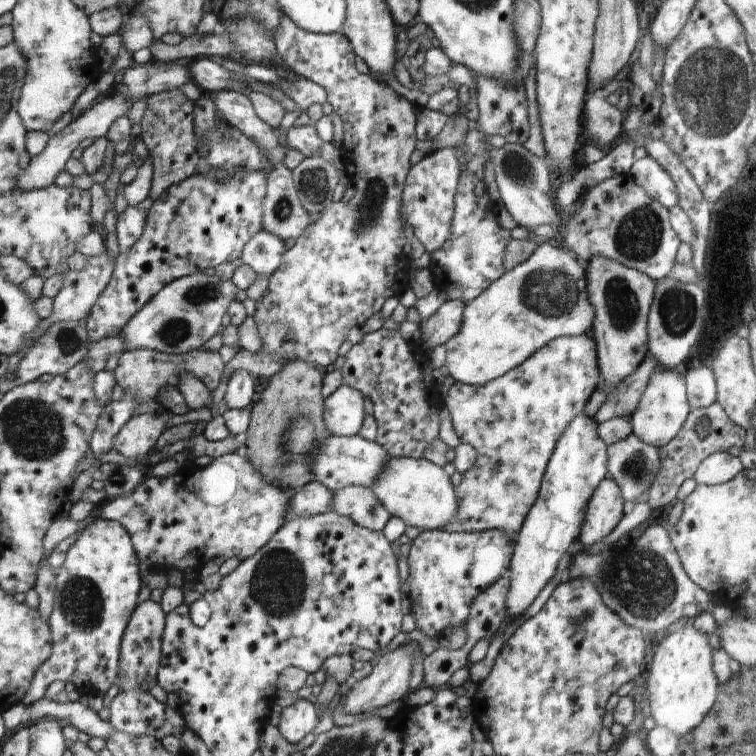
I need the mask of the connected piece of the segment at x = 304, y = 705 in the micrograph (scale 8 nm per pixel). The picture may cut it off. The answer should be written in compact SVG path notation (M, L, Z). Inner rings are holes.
M298 699L294 704L282 710L278 732L290 743L300 742L310 734L318 724L318 712L314 703L307 699Z

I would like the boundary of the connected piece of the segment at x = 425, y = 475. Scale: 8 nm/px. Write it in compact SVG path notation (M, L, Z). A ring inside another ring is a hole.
M390 455L388 464L370 490L390 512L391 517L400 518L406 526L414 526L421 531L432 531L444 528L458 512L456 489L444 469L427 459L398 457Z

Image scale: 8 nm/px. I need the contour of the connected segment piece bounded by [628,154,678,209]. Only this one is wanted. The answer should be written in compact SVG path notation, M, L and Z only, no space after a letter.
M650 155L636 159L628 174L634 178L638 186L642 186L642 190L646 190L646 194L652 200L660 202L664 208L670 209L672 206L677 206L678 192L676 192L674 180Z

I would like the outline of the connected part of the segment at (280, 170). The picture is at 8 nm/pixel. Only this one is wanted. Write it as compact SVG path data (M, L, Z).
M282 164L273 166L266 178L266 196L262 200L262 230L280 240L296 239L304 234L310 220L294 188L292 171Z

